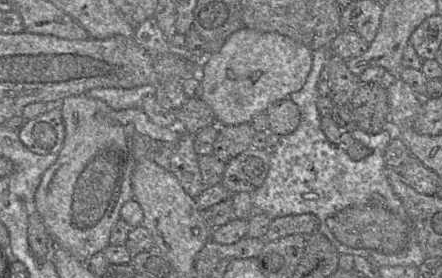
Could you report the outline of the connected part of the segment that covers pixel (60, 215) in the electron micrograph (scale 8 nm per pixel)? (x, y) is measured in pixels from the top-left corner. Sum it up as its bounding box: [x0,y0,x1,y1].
[35,95,182,262]

